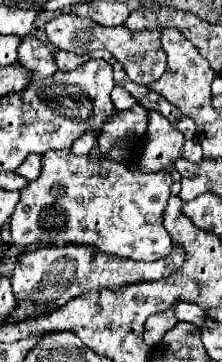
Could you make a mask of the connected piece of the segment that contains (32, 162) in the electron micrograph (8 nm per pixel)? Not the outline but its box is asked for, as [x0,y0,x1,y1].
[16,155,40,181]

